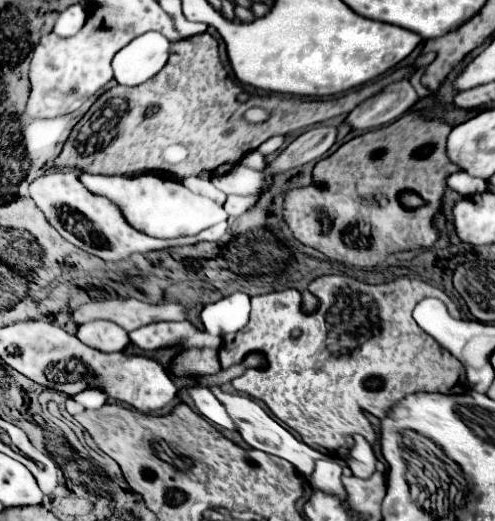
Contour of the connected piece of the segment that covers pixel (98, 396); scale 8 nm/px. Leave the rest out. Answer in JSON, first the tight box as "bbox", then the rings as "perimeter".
{"bbox":[71,389,107,409],"perimeter":[[[87,389],[87,391],[81,391],[79,395],[73,395],[71,399],[83,405],[85,409],[101,409],[107,403],[107,393],[99,389]]]}

